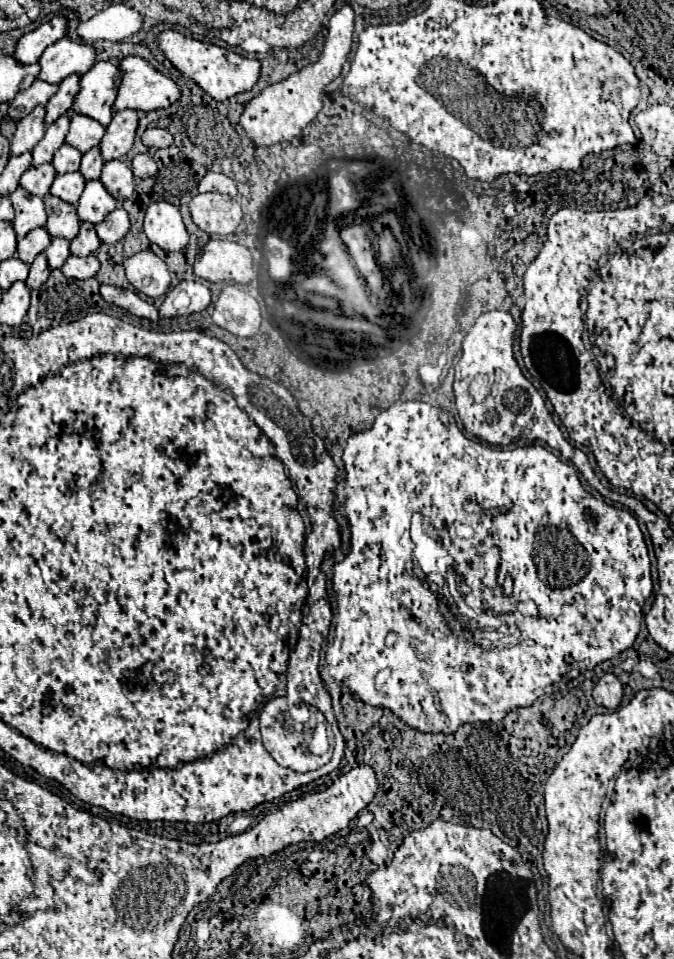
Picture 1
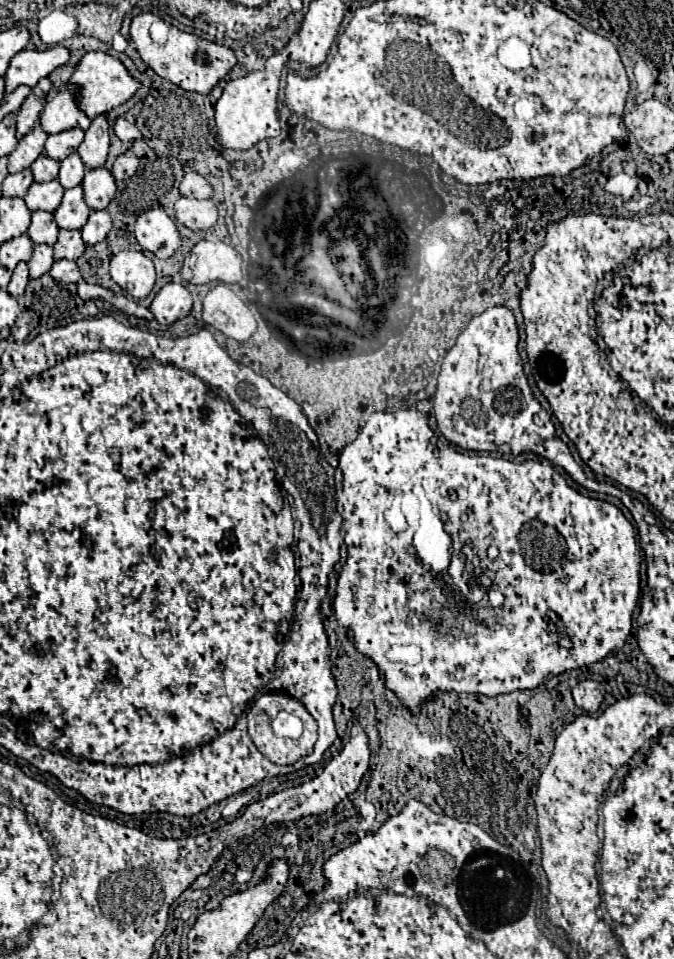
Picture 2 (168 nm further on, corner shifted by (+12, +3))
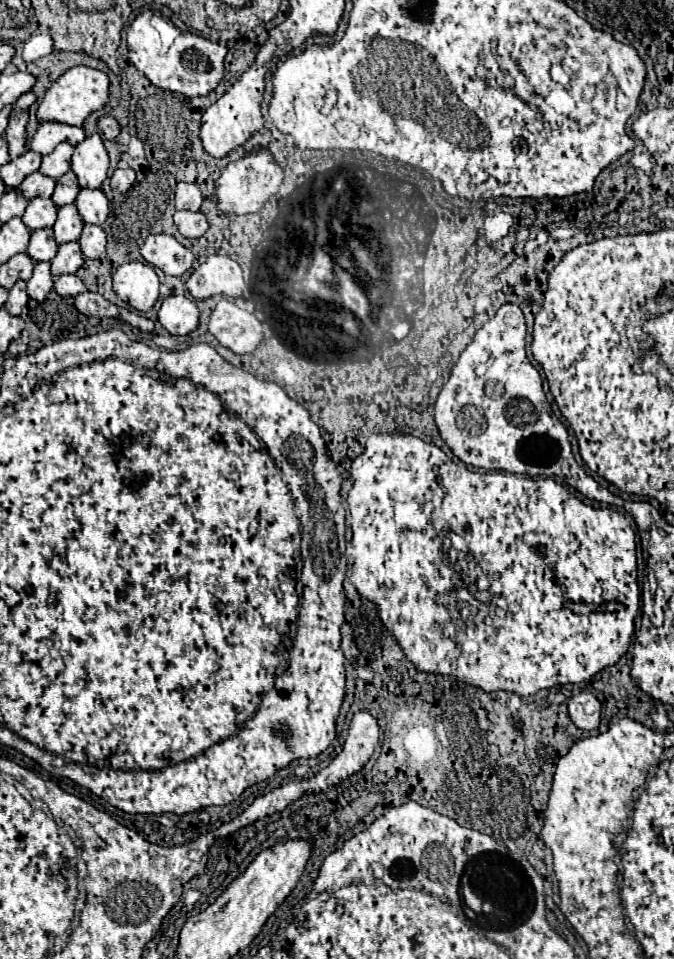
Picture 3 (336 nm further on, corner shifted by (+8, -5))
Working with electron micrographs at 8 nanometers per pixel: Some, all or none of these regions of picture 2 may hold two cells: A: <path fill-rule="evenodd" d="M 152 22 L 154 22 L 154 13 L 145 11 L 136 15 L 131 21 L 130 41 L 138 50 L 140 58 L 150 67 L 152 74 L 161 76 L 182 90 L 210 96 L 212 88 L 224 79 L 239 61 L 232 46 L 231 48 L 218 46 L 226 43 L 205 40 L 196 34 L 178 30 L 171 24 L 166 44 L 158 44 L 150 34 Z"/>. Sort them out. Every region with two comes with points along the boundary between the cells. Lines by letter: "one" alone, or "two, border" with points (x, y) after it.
A: one

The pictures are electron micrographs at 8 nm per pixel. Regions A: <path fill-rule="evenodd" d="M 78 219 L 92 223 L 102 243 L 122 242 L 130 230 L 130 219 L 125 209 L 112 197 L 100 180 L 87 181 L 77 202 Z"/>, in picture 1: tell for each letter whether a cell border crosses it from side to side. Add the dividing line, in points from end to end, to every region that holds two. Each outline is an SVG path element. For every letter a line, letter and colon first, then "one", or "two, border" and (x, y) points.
A: two, border (120, 205), (116, 206), (99, 223), (94, 225)

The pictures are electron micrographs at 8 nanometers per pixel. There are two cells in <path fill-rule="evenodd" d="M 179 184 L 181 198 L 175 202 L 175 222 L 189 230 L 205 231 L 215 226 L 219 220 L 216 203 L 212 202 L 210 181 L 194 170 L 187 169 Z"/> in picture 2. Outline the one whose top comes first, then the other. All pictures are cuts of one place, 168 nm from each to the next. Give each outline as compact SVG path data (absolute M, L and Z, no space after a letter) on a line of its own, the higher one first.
M187 169L179 184L180 193L187 198L196 198L197 200L212 199L214 190L210 181L194 170Z
M181 196L174 204L174 211L175 222L189 230L208 230L219 220L218 208L212 199L197 200Z

